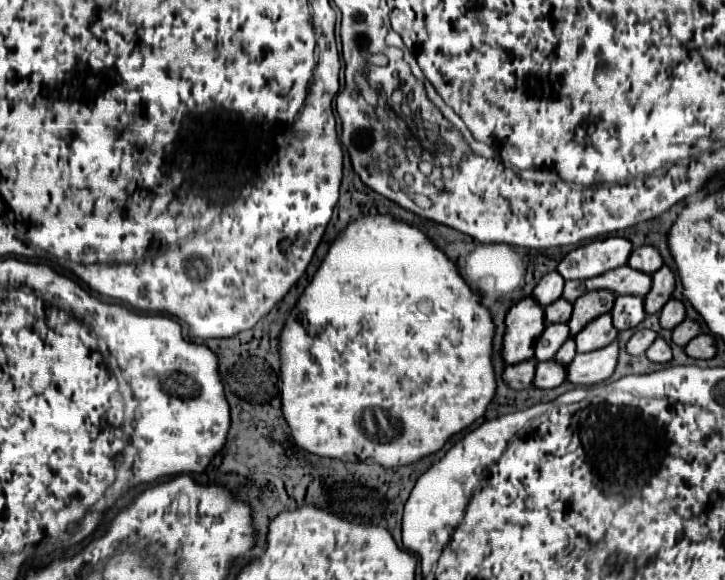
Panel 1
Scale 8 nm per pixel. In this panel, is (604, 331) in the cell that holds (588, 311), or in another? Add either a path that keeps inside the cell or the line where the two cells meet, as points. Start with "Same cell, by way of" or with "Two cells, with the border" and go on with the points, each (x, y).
Two cells, with the border (574, 338), (588, 323), (601, 317), (604, 313), (610, 312)

